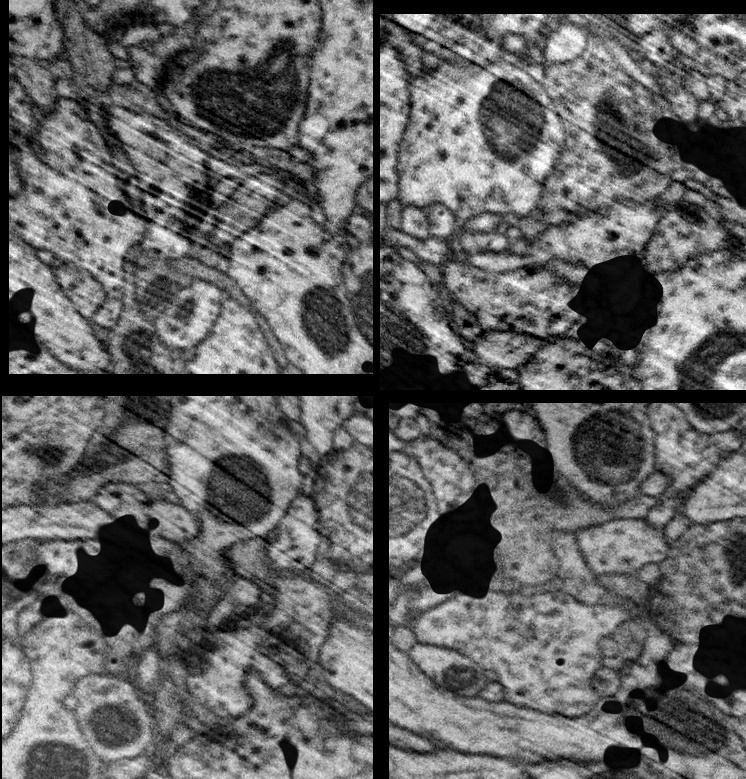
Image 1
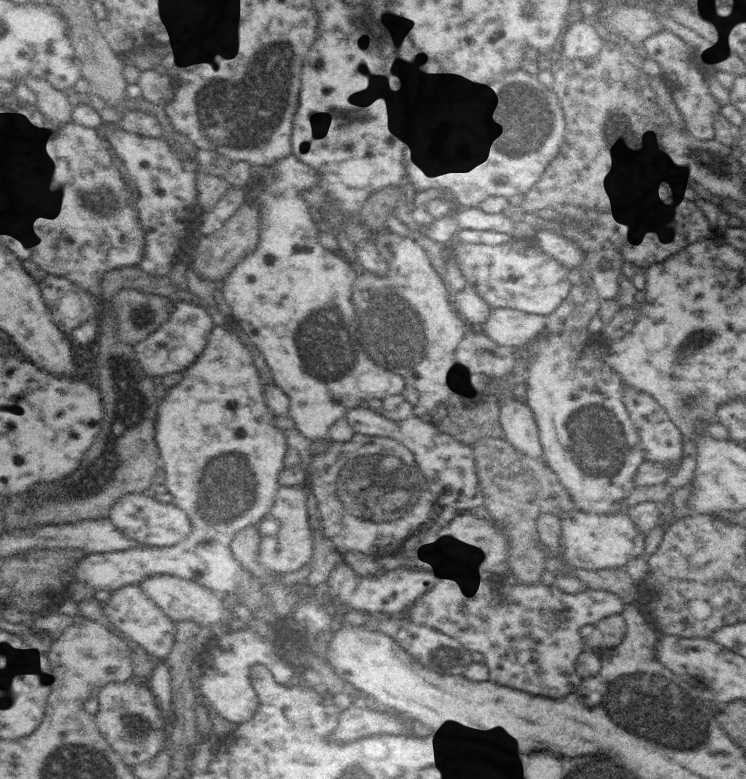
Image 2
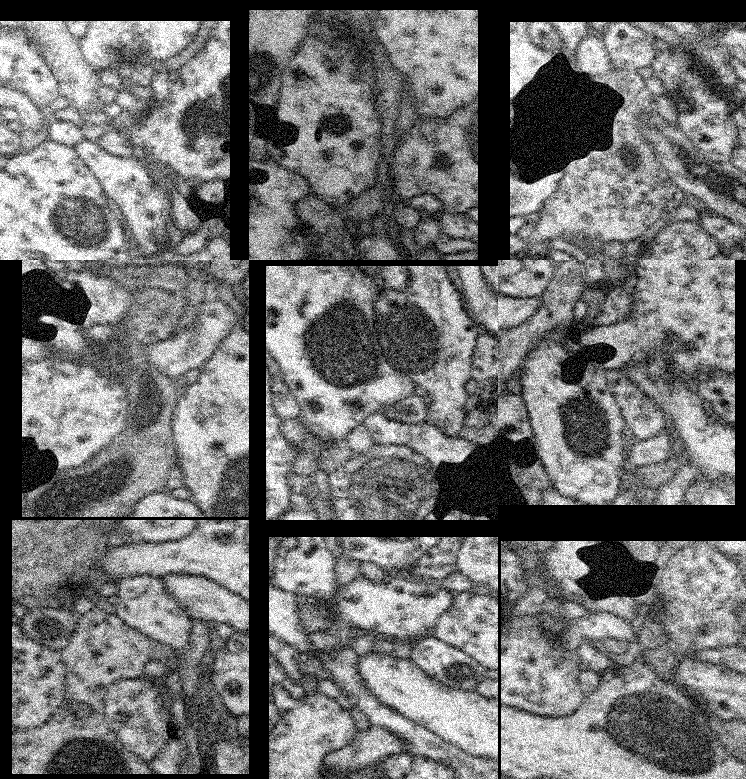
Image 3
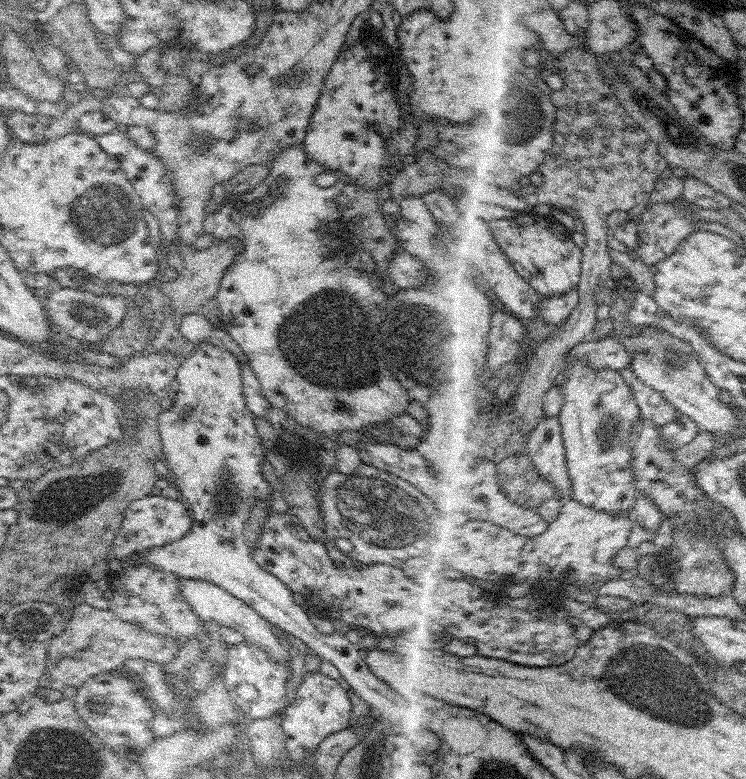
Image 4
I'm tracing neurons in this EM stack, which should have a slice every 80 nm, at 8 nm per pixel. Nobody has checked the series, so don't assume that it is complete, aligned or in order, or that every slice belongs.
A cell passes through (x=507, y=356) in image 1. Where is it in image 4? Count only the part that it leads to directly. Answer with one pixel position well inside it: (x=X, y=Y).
(x=554, y=310)

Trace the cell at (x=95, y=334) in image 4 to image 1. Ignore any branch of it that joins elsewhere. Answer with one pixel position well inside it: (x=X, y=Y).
(x=87, y=294)

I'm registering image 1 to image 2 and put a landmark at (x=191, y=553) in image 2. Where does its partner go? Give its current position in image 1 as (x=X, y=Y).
(x=188, y=552)

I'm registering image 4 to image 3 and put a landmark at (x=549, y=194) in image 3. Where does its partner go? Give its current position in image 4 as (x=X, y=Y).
(x=544, y=160)

